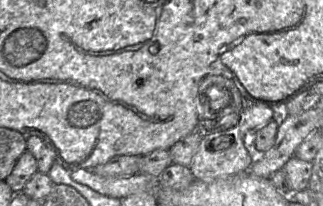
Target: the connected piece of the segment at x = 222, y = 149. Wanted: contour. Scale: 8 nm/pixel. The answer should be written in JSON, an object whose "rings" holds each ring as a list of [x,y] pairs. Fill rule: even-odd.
{"rings":[[[221,75],[206,76],[197,93],[198,125],[196,132],[202,137],[199,148],[188,167],[195,179],[213,181],[250,171],[252,157],[244,145],[244,137],[250,130],[257,130],[273,119],[279,119],[277,109],[264,104],[248,102],[246,109],[243,94],[236,84]],[[243,116],[239,121],[239,117]]]}

